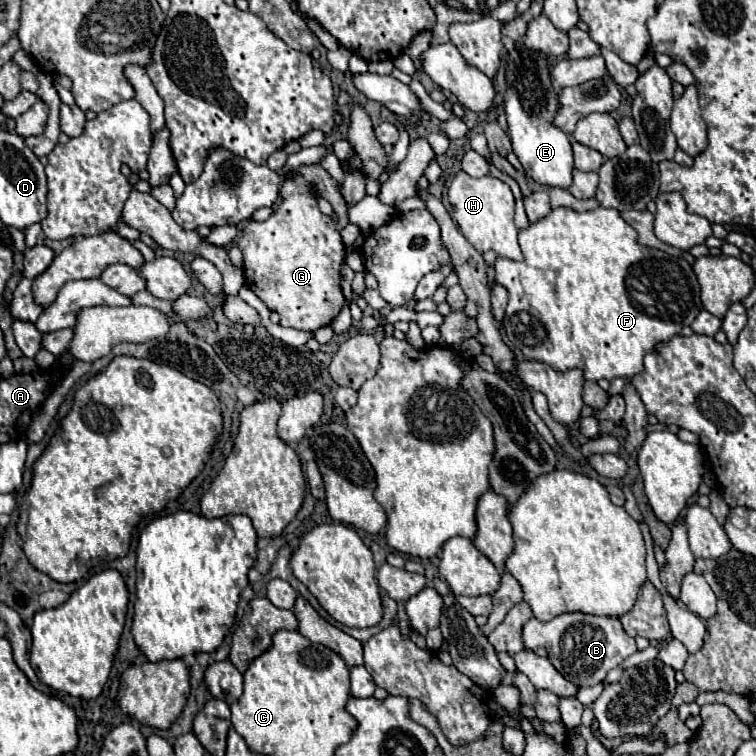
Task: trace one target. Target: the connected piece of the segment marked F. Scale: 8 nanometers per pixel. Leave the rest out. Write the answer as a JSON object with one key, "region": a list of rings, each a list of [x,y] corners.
{"region":[[[555,208],[547,218],[529,224],[525,230],[519,232],[519,244],[525,254],[523,262],[507,260],[507,258],[497,258],[495,262],[495,282],[503,284],[509,290],[509,304],[505,310],[503,318],[503,328],[511,340],[511,344],[521,350],[529,360],[539,360],[545,364],[551,364],[555,370],[569,370],[569,368],[579,368],[585,372],[587,380],[613,380],[613,378],[625,378],[629,380],[631,376],[643,372],[643,358],[649,352],[655,352],[655,346],[659,342],[669,342],[673,336],[677,336],[683,328],[683,324],[691,326],[691,322],[697,318],[697,314],[703,310],[701,298],[699,298],[699,282],[693,272],[693,266],[683,258],[683,256],[669,256],[663,250],[655,250],[649,246],[641,246],[637,242],[637,230],[627,224],[621,216],[619,210],[613,208],[595,208],[595,210],[585,210],[585,212],[575,212],[571,208]]]}

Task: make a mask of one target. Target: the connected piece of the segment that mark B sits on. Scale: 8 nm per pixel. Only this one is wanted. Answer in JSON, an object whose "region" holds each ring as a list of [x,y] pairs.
{"region":[[[561,614],[549,622],[531,618],[523,626],[523,640],[527,648],[543,646],[549,652],[551,664],[559,674],[575,686],[595,686],[603,682],[611,668],[617,668],[627,656],[637,652],[635,640],[623,632],[619,618],[589,616],[589,614]]]}

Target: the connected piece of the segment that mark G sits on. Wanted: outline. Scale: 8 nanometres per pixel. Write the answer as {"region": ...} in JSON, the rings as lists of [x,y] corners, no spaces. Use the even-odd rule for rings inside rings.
{"region":[[[321,164],[301,166],[281,188],[279,208],[265,220],[249,220],[243,228],[239,248],[243,252],[245,284],[267,304],[269,310],[279,312],[281,326],[313,332],[329,326],[341,312],[345,298],[339,288],[339,266],[343,262],[341,228],[347,226],[347,204],[335,188],[335,180]],[[307,184],[323,184],[319,194],[331,204],[337,220],[319,210]]]}

